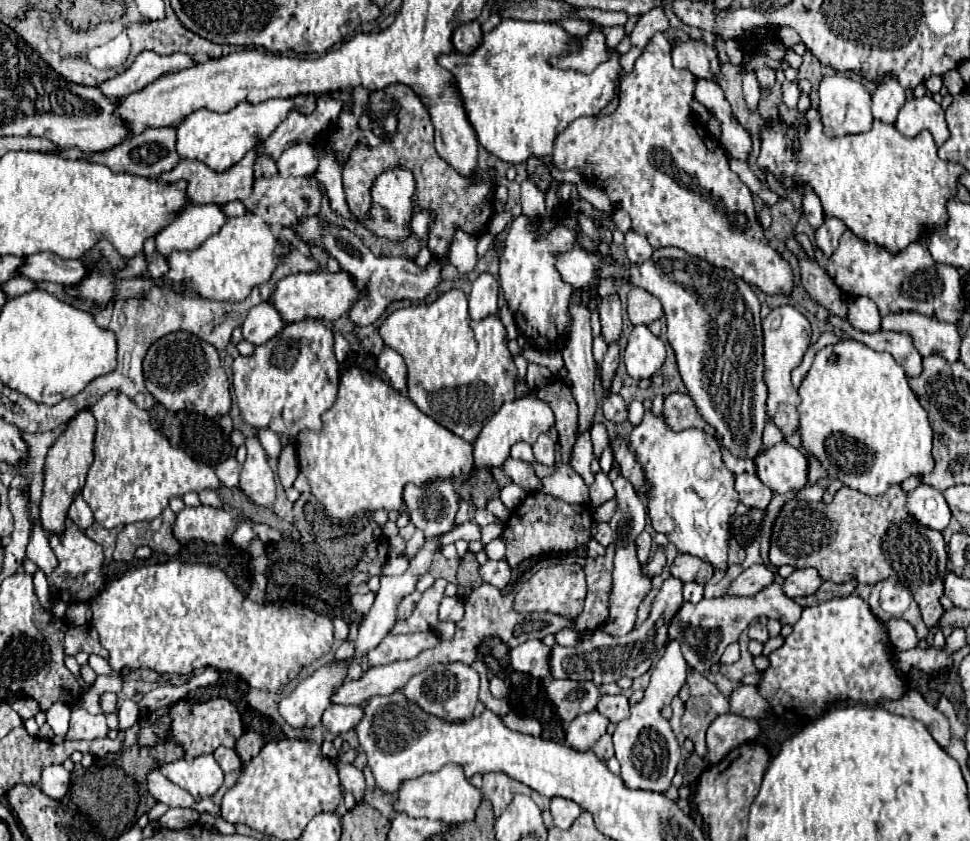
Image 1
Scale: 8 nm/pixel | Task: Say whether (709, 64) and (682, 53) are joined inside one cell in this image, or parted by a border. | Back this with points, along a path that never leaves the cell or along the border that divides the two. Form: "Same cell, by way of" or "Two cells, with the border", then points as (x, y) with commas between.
Same cell, by way of (693, 59)

